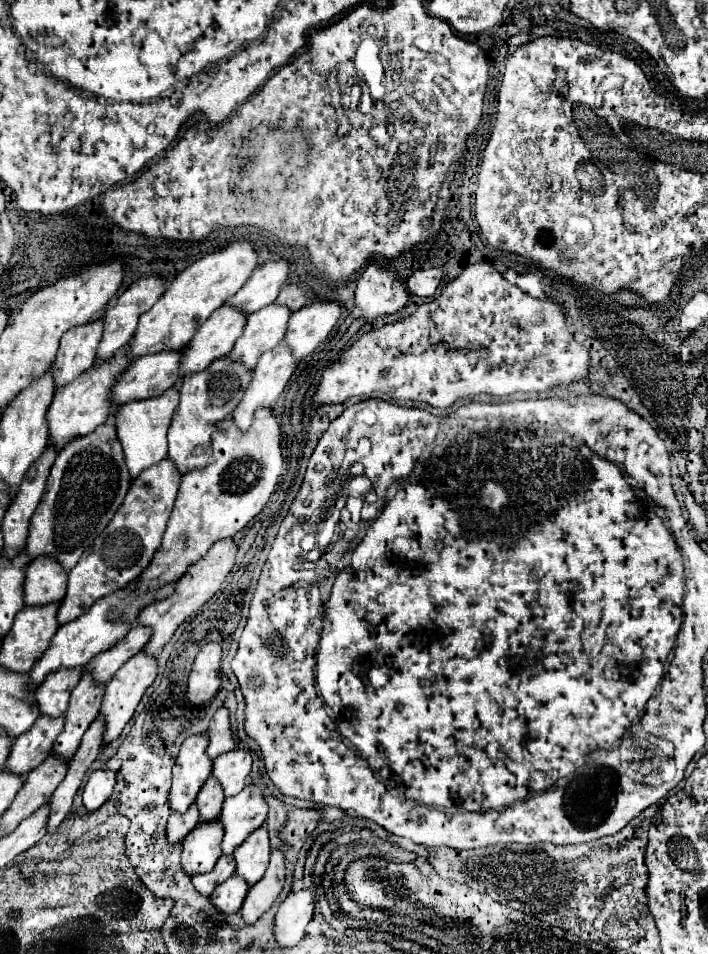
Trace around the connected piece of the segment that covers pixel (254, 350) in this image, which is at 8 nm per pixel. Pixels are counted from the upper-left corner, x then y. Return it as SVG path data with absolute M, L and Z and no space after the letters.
M276 302L264 306L262 310L254 312L254 314L250 314L250 316L248 316L248 324L246 324L246 328L244 328L244 334L236 340L236 346L234 346L232 352L230 352L232 360L240 360L240 362L244 362L248 368L254 368L254 366L256 366L256 360L258 360L266 350L272 350L274 346L278 346L278 344L284 340L290 314L292 314L292 310L290 310L288 306L276 304Z

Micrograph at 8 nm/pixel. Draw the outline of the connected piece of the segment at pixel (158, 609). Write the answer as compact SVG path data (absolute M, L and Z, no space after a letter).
M224 538L220 540L218 544L214 544L204 558L200 558L196 564L192 564L188 568L188 572L178 580L178 586L176 586L176 594L162 600L162 602L156 602L148 608L142 610L140 618L138 618L138 624L142 626L152 626L154 634L150 638L150 642L144 646L144 654L152 654L152 656L158 656L162 652L162 646L170 642L172 634L176 632L176 628L188 620L194 612L198 612L222 586L222 582L226 580L226 576L230 574L234 562L236 562L236 552L238 552L238 544L234 538Z

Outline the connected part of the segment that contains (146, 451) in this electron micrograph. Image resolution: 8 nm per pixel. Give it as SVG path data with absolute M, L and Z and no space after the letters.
M172 386L168 392L164 392L164 396L156 396L156 400L136 400L136 402L132 400L132 404L124 404L124 408L120 410L120 416L116 418L116 432L122 442L126 464L132 478L136 478L142 470L166 458L168 454L166 432L174 410L178 408L178 402L180 402L180 392L176 386Z

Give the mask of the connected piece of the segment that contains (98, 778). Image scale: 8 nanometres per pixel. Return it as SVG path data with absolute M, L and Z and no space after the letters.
M94 770L88 776L88 782L84 786L84 806L86 810L98 810L112 794L114 790L114 772L112 770Z

